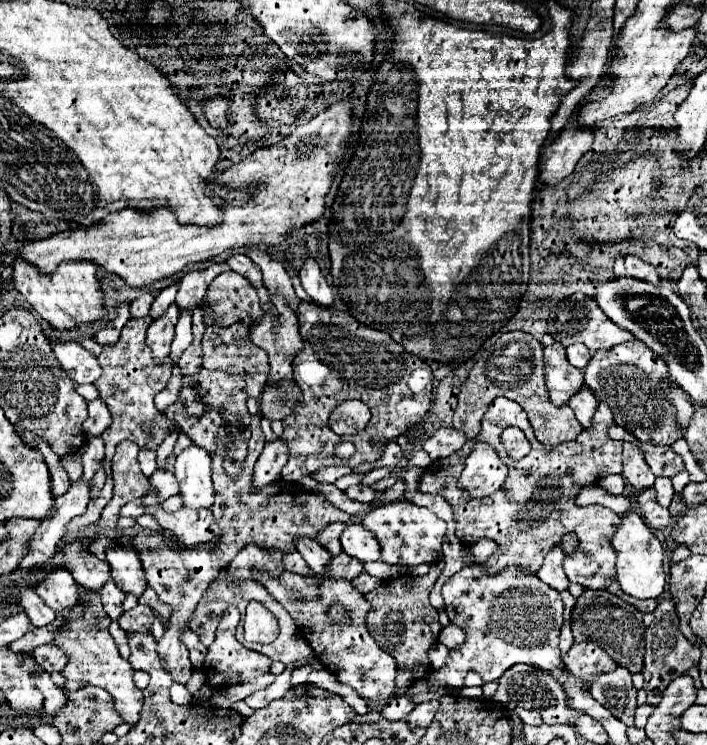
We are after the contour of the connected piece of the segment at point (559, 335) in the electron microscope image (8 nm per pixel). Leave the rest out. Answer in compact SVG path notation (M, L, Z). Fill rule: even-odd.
M573 294L561 302L555 302L553 308L551 308L551 314L549 314L549 334L559 342L563 344L565 348L569 344L585 344L591 352L597 352L597 350L609 350L617 344L623 344L627 340L633 340L633 334L629 330L623 330L621 326L613 324L605 312L601 312L601 308L597 306L597 302L585 294Z

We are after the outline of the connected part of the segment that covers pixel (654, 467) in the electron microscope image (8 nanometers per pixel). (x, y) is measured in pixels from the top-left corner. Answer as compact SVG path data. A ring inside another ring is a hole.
M641 444L641 452L645 456L645 462L649 464L651 472L655 476L669 476L673 478L683 470L683 460L679 454L675 454L669 446L655 446L655 444Z

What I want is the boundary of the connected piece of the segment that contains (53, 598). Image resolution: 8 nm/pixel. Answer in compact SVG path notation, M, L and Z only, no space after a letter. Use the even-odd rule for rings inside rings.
M65 568L43 572L43 582L37 584L35 592L57 614L73 608L79 602L77 582L73 580L73 576L69 576Z

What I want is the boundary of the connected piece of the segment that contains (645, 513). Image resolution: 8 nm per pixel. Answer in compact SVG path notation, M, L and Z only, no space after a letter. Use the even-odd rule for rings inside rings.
M653 488L643 490L637 496L637 502L639 502L639 508L641 508L641 516L645 518L647 524L651 524L657 530L665 530L667 528L667 524L671 522L671 516L669 516L669 512L665 508L661 508L655 502L655 490Z

